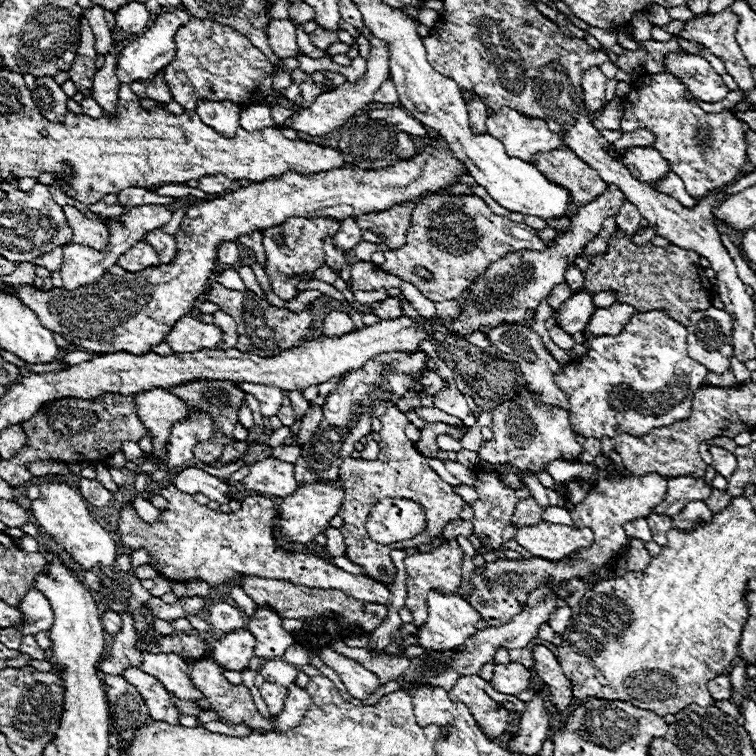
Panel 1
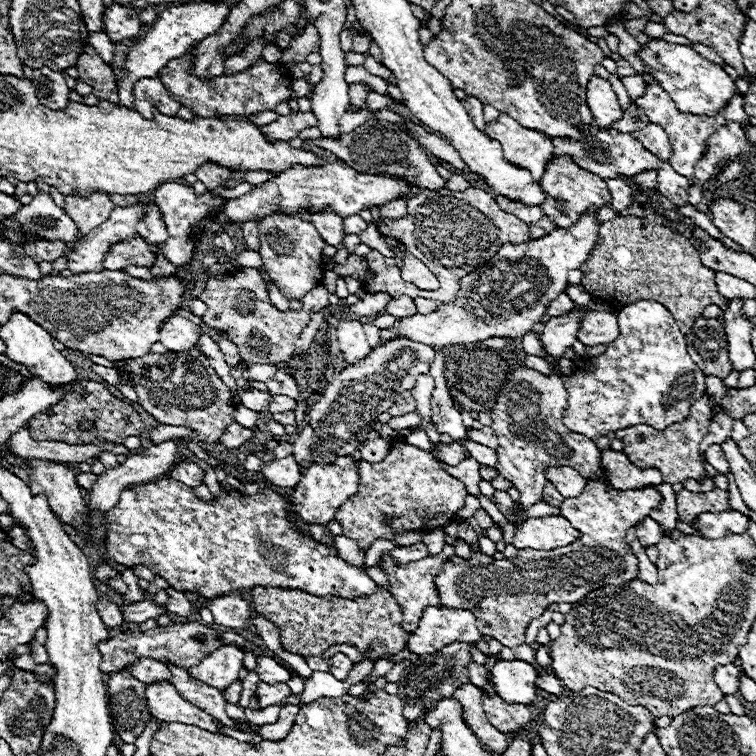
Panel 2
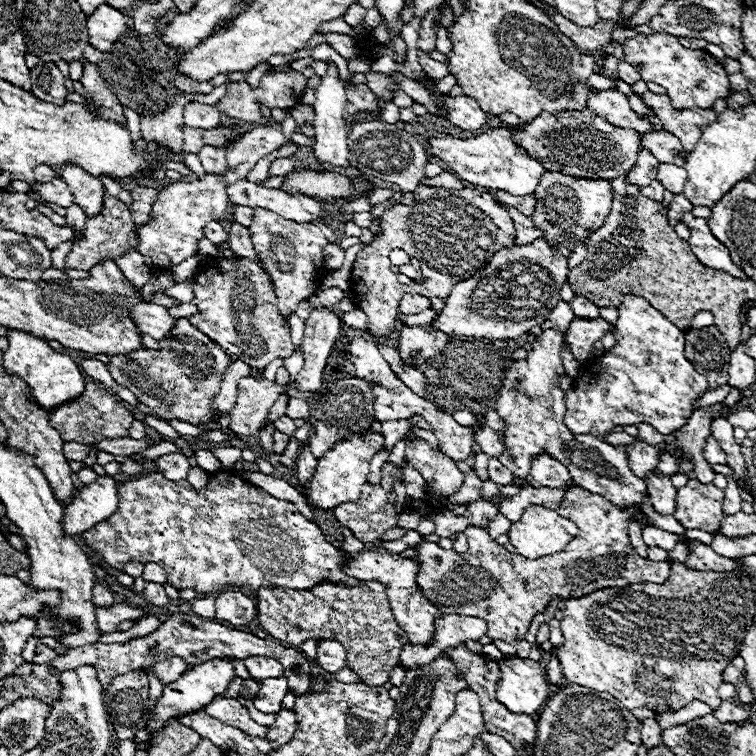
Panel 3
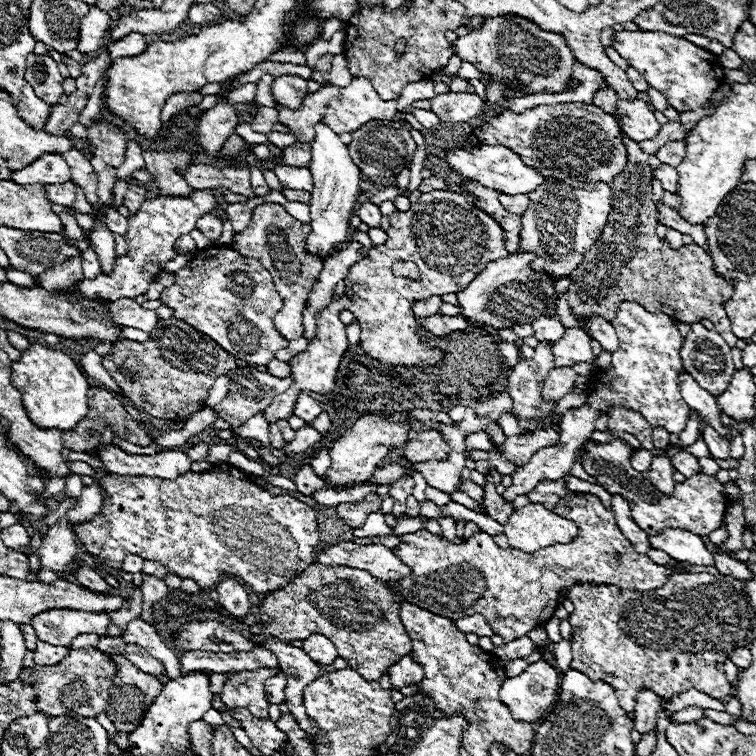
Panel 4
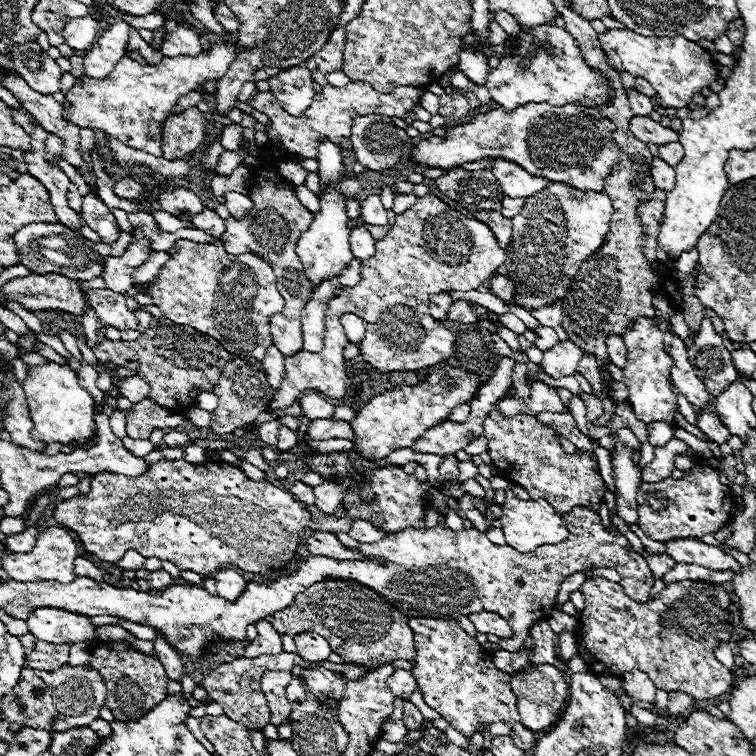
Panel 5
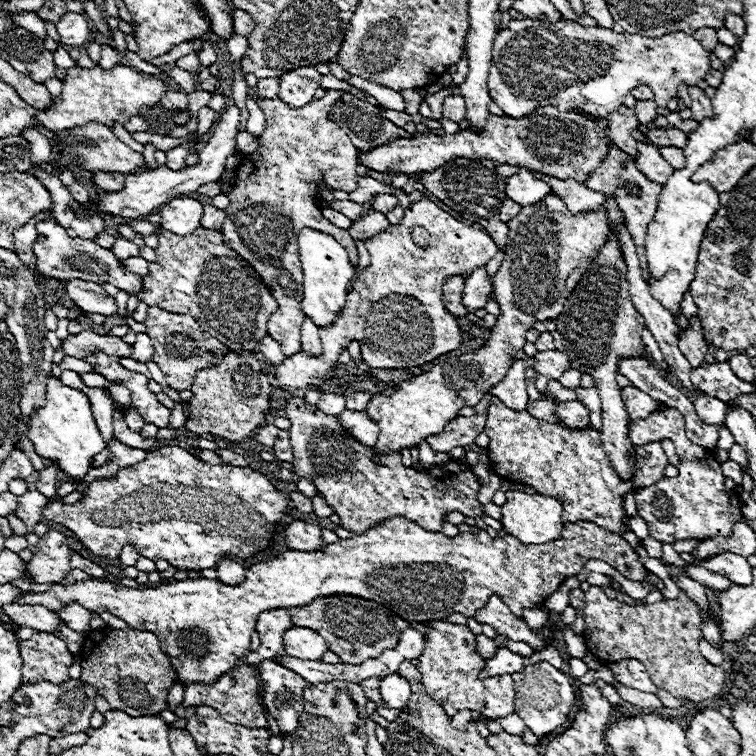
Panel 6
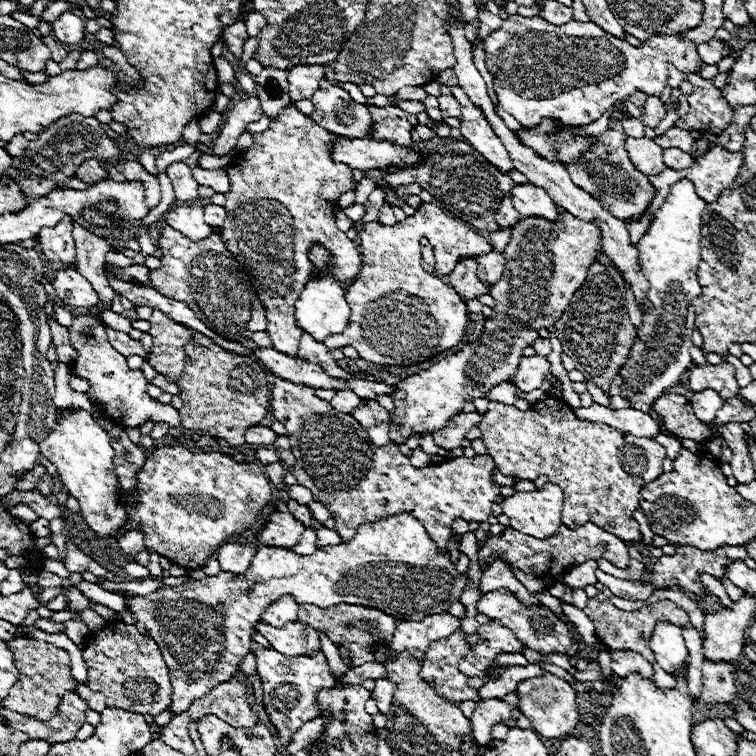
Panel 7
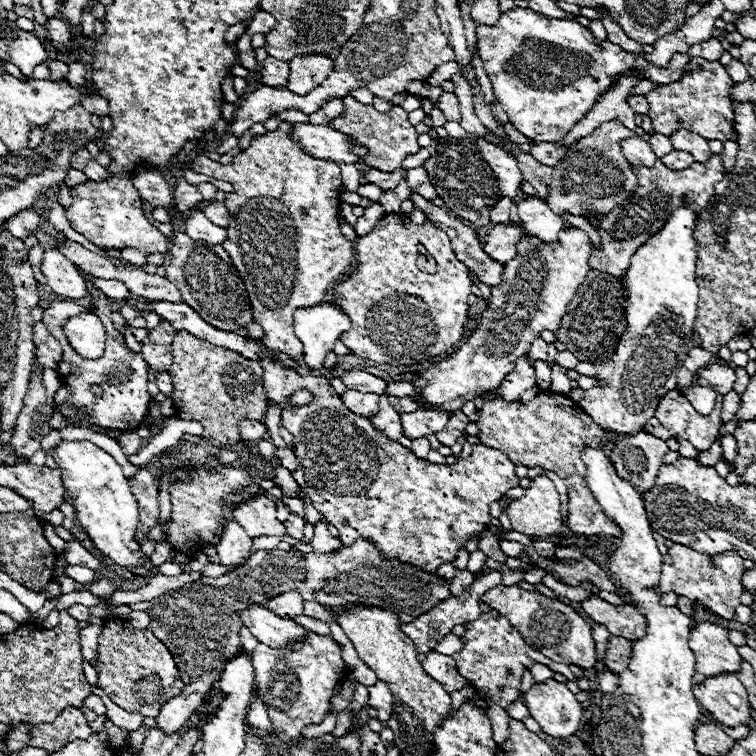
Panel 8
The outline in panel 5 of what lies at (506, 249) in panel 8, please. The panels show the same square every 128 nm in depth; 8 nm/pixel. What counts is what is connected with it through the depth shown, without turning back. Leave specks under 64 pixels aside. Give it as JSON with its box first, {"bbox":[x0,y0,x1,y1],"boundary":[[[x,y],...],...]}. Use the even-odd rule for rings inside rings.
{"bbox":[448,300,476,324],"boundary":[[[456,300],[450,306],[450,310],[448,310],[448,320],[462,322],[462,324],[476,322],[476,316],[474,316],[474,310],[472,310],[472,302],[468,302],[468,300]]]}

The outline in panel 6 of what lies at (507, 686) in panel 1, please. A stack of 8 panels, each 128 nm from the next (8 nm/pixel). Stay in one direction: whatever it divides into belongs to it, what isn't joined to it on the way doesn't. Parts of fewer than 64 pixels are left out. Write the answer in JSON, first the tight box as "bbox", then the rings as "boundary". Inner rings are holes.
{"bbox":[512,662,576,736],"boundary":[[[540,662],[534,666],[526,666],[522,672],[512,674],[514,678],[514,690],[516,690],[516,714],[524,720],[524,724],[538,736],[548,736],[554,730],[560,730],[566,726],[568,716],[572,712],[572,706],[576,702],[576,692],[570,684],[570,678],[550,666],[548,662]]]}

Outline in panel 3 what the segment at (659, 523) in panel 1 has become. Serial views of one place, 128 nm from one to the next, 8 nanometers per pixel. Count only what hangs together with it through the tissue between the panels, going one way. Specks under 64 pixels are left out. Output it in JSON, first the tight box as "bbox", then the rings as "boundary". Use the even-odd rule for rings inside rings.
{"bbox":[646,472,676,514],"boundary":[[[650,472],[646,476],[648,484],[648,496],[652,502],[652,508],[658,514],[674,514],[676,508],[676,488],[670,482],[670,476],[664,476],[660,472]]]}

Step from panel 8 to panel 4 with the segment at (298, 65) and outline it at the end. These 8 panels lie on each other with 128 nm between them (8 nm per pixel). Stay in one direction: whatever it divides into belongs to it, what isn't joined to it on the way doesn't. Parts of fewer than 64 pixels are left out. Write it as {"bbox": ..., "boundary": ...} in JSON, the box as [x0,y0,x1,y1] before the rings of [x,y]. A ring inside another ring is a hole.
{"bbox":[272,74,308,110],"boundary":[[[296,74],[278,76],[272,82],[272,94],[274,94],[278,104],[282,104],[282,106],[286,106],[290,110],[298,110],[304,96],[308,96],[306,80],[296,76]]]}

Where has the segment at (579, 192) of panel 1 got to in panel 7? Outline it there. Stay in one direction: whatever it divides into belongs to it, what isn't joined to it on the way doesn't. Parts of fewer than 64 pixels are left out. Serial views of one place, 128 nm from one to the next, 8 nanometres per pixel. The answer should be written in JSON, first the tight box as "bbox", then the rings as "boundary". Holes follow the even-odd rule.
{"bbox":[390,214,600,444],"boundary":[[[562,214],[558,222],[552,226],[546,220],[518,220],[516,226],[512,228],[510,242],[504,250],[506,266],[502,278],[492,286],[490,296],[494,298],[494,314],[486,318],[484,322],[484,332],[476,342],[466,344],[458,354],[446,356],[438,360],[436,364],[430,366],[430,370],[422,370],[420,374],[414,374],[402,382],[398,382],[396,392],[392,396],[396,404],[396,412],[390,414],[392,418],[392,428],[390,436],[396,444],[402,444],[404,438],[408,438],[412,432],[418,434],[432,434],[444,424],[462,412],[464,402],[472,402],[474,398],[484,398],[490,388],[494,388],[500,382],[510,380],[516,374],[518,362],[522,358],[522,350],[526,346],[532,346],[534,340],[538,338],[540,328],[550,328],[554,322],[566,312],[574,292],[582,286],[588,266],[596,260],[596,252],[600,250],[600,230],[594,222],[584,222],[574,218],[572,214]]]}

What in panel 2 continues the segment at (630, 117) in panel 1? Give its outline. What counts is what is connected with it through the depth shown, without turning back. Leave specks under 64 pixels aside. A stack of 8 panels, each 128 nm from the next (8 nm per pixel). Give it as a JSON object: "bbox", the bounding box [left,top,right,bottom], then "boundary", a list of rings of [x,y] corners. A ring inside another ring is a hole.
{"bbox":[634,82,750,182],"boundary":[[[658,82],[648,84],[644,96],[642,96],[642,98],[636,98],[634,102],[644,110],[644,114],[648,116],[650,122],[660,124],[660,126],[668,132],[668,138],[672,140],[670,164],[672,164],[672,168],[676,168],[676,172],[680,172],[682,176],[688,176],[690,182],[694,180],[694,164],[702,158],[702,152],[704,152],[704,148],[706,148],[706,138],[708,138],[712,132],[716,132],[716,128],[728,124],[730,120],[740,122],[740,124],[750,124],[750,122],[748,122],[748,116],[746,116],[746,112],[744,112],[744,96],[742,96],[742,94],[734,94],[732,100],[730,100],[720,112],[716,112],[714,116],[696,116],[696,114],[678,112],[678,110],[674,108],[672,98],[668,96],[668,92],[666,92]]]}

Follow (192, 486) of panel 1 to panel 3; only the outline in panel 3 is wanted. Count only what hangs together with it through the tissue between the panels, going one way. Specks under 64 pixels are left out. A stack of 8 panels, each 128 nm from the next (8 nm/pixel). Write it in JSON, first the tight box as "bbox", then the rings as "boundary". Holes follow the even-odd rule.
{"bbox":[150,452,190,480],"boundary":[[[174,452],[174,454],[158,456],[156,460],[150,462],[150,468],[168,480],[184,480],[188,470],[190,470],[190,464],[188,464],[188,458],[184,454]]]}

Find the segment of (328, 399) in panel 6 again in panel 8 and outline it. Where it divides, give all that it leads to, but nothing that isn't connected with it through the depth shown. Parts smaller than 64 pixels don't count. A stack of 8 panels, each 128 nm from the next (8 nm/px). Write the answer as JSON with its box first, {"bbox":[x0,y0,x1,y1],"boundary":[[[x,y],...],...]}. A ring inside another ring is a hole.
{"bbox":[342,390,378,418],"boundary":[[[348,390],[342,396],[344,396],[344,404],[348,404],[348,408],[352,408],[352,412],[366,416],[366,418],[378,414],[378,394]]]}

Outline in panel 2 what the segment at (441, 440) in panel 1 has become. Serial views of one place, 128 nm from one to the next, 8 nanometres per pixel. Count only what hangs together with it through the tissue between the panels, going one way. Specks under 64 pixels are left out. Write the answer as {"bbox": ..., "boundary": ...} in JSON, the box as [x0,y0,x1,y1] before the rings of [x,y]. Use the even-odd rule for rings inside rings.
{"bbox":[405,427,432,450],"boundary":[[[420,427],[414,428],[405,441],[425,450],[429,450],[432,445],[428,435]]]}

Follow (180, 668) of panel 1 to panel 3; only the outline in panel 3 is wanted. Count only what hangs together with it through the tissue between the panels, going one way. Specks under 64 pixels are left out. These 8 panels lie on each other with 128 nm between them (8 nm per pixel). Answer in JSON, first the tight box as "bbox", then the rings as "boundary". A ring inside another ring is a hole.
{"bbox":[206,696,268,738],"boundary":[[[216,696],[216,700],[212,700],[212,704],[208,704],[206,708],[208,716],[220,720],[222,724],[228,724],[232,728],[238,728],[242,730],[244,734],[248,736],[260,736],[260,738],[266,738],[268,734],[268,726],[262,726],[258,722],[254,722],[250,718],[250,712],[246,706],[242,706],[238,700],[234,698],[222,698],[222,696]]]}

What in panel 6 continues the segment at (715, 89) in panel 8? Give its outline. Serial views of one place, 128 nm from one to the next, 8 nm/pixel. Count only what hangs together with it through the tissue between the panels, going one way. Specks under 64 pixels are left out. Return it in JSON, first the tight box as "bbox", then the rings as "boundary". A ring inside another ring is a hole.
{"bbox":[634,85,714,126],"boundary":[[[694,85],[688,87],[688,94],[692,101],[690,106],[693,114],[692,120],[700,122],[700,120],[704,120],[704,118],[712,118],[712,116],[714,116],[712,102],[710,102],[710,98],[706,96],[704,90]],[[638,100],[636,102],[636,108],[634,108],[634,114],[638,116],[638,122],[648,126],[652,124],[656,118],[658,118],[658,112],[656,112],[656,102],[654,100]]]}

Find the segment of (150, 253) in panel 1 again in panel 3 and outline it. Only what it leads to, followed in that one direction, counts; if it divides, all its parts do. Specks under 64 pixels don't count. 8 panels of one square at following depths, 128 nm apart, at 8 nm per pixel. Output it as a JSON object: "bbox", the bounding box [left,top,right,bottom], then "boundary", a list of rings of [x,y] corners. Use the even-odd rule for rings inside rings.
{"bbox":[66,176,136,270],"boundary":[[[100,176],[100,182],[104,186],[104,206],[98,216],[92,216],[86,220],[86,238],[84,242],[76,242],[74,248],[66,256],[66,270],[88,270],[98,264],[102,258],[118,258],[120,254],[132,250],[136,246],[136,234],[134,234],[134,222],[130,216],[130,210],[124,202],[118,200],[118,192],[122,190],[122,184],[112,176]]]}

